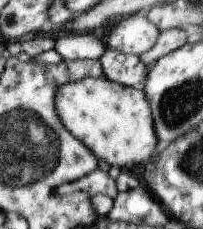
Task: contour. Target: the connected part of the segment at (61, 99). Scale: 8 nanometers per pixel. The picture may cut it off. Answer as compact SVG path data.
M84 78L58 88L54 99L56 114L64 128L76 136L92 154L110 166L127 170L146 164L160 151L152 110L143 89L122 86L104 78Z

